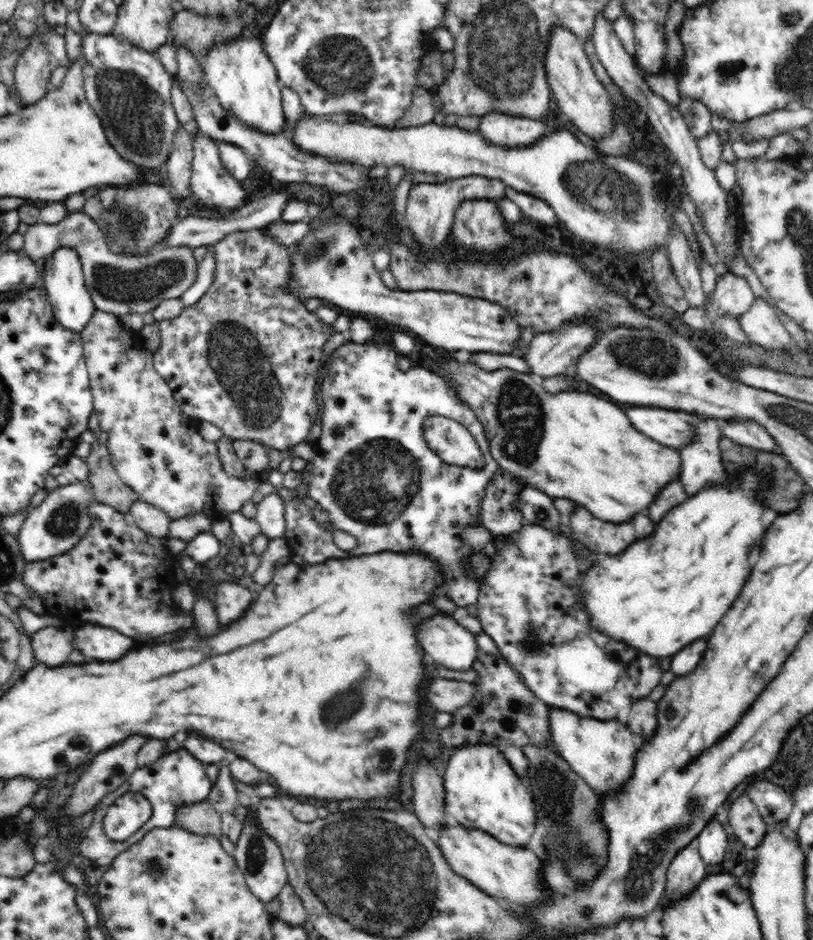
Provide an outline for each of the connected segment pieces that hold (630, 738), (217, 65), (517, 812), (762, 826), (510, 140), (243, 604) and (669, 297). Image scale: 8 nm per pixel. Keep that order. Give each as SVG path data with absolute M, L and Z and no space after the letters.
M560 708L549 710L549 736L558 748L559 755L568 761L572 770L582 776L600 798L613 795L623 787L631 775L635 752L643 743L642 737L617 718L598 720Z
M245 34L234 37L226 44L214 44L201 62L204 80L220 105L228 109L232 115L238 117L242 123L254 127L262 133L282 133L286 118L282 112L281 86L277 77L277 70L269 57L264 54L260 38L251 38Z
M494 744L454 747L442 768L446 814L454 823L480 829L498 841L526 847L536 824L536 805L526 782L516 775L504 753Z
M746 794L738 796L728 810L730 830L746 847L755 850L770 825L767 825L756 808L754 801Z
M496 111L480 117L478 130L488 143L508 148L527 147L548 134L540 119L516 117Z
M229 581L217 582L216 605L214 606L222 627L240 618L252 604L252 592L238 583Z
M656 249L650 256L653 281L659 290L662 301L676 312L682 313L690 308L684 298L684 291L674 274L666 250Z

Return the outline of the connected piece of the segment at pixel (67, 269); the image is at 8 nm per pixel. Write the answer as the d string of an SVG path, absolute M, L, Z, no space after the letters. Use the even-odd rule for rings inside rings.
M62 245L57 248L42 264L43 284L42 287L48 293L48 300L52 305L54 317L62 327L80 333L88 324L92 313L96 310L95 304L91 299L91 293L84 280L82 263L76 253L76 249Z

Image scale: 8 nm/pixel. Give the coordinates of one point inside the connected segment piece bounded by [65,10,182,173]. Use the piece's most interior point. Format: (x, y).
(127, 87)

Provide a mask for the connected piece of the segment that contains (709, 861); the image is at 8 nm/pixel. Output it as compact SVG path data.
M714 816L698 834L698 852L706 866L712 868L722 864L728 846L727 833L727 829Z

